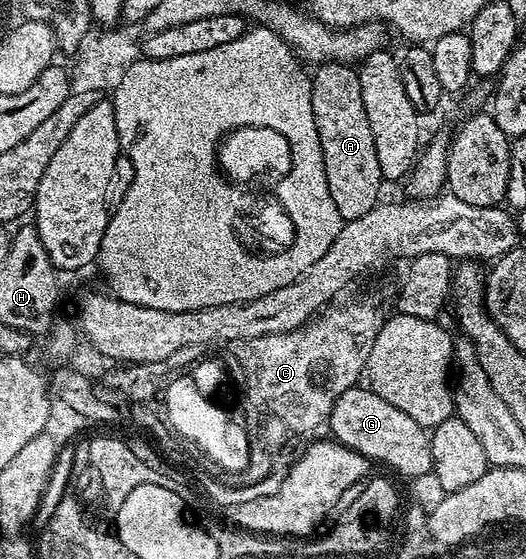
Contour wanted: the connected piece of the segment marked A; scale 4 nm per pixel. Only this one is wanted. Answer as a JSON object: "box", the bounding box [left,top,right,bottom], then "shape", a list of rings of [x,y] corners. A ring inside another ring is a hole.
{"box":[310,62,385,222],"shape":[[[325,62],[314,67],[310,75],[313,120],[317,124],[317,136],[321,136],[321,156],[325,156],[325,181],[329,184],[329,196],[337,204],[337,212],[344,222],[357,220],[378,206],[379,193],[385,189],[381,176],[381,163],[377,161],[377,144],[373,144],[373,128],[369,128],[369,116],[365,116],[365,100],[361,100],[361,80],[354,65],[341,62]]]}

